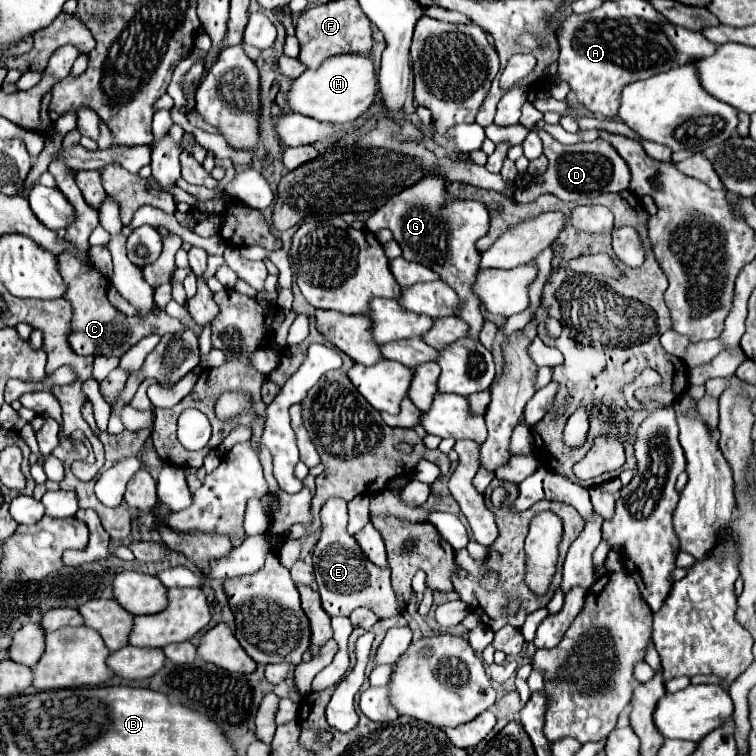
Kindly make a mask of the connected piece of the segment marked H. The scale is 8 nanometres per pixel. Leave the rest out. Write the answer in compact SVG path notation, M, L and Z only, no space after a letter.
M345 54L345 56L329 58L327 62L323 62L319 70L305 70L293 82L287 100L293 112L323 122L347 124L363 116L375 104L377 94L379 94L379 84L377 84L373 60L363 54Z

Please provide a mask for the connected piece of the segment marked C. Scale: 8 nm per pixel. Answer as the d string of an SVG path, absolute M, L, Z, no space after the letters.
M61 254L57 256L59 272L63 280L67 282L67 294L65 300L73 306L73 328L71 328L71 348L77 354L115 354L123 356L131 346L135 346L143 336L157 332L159 336L165 334L179 334L183 330L183 324L175 318L169 318L163 310L159 314L149 314L145 320L139 320L135 316L123 316L119 310L107 302L107 286L109 282L91 266L83 264L79 256L75 254Z

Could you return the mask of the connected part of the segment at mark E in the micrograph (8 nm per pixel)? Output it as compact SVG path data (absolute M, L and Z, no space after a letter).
M329 498L321 508L321 538L313 550L315 578L319 584L321 604L329 616L349 616L355 608L365 606L379 618L389 618L399 612L395 592L391 590L389 574L369 574L379 566L371 566L355 546L355 538L347 532L347 502L343 498Z

